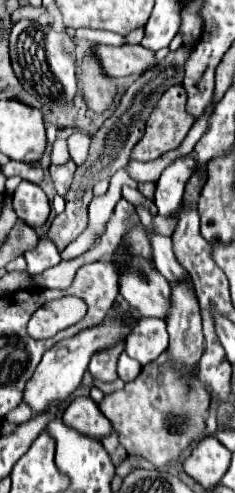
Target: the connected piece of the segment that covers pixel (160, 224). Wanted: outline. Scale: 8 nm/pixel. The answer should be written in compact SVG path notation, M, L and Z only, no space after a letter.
M157 216L155 218L155 228L165 234L165 236L171 236L173 230L175 230L175 224L177 224L177 216L175 218L163 218L163 216Z

